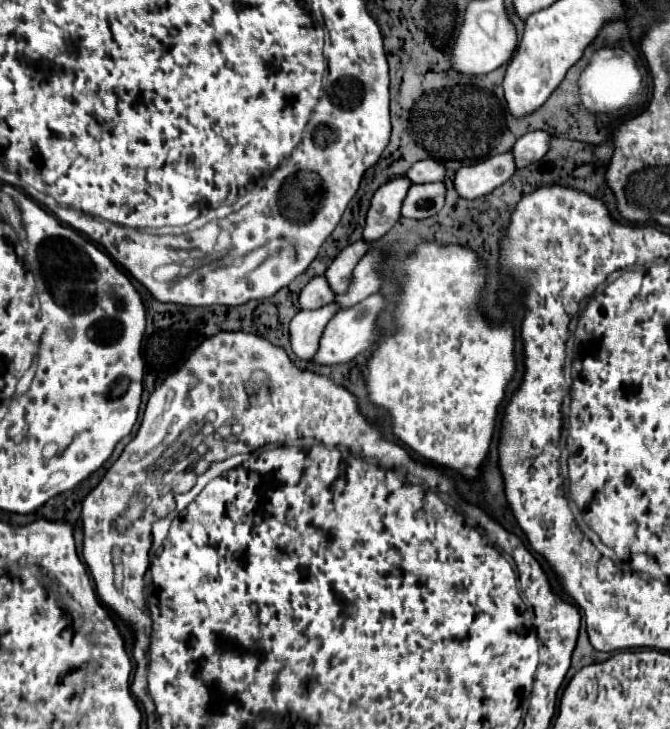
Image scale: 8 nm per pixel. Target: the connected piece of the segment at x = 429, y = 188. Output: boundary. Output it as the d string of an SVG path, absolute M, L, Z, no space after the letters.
M444 182L412 184L408 190L408 196L402 204L402 216L416 218L416 220L430 218L442 210L444 196L446 196Z

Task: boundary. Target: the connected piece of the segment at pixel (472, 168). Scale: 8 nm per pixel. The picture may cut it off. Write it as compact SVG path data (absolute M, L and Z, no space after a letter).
M510 152L496 154L492 158L462 166L456 172L454 188L462 198L480 198L510 180L510 176L516 172L516 162Z

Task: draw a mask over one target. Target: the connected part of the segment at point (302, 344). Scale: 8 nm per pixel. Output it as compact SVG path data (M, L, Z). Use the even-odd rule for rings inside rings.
M326 304L316 310L302 310L290 322L290 340L296 356L310 360L320 344L326 324L336 316L336 304Z

